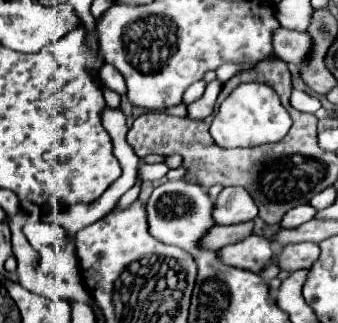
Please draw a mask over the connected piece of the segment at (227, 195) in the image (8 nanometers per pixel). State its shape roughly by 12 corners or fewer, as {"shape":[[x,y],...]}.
{"shape":[[226,187],[216,199],[218,225],[250,221],[258,215],[244,187]]}

